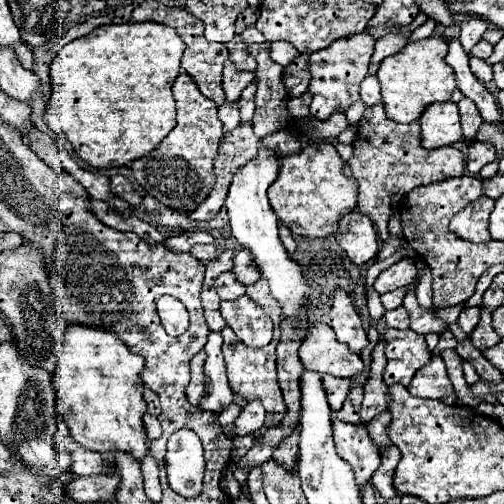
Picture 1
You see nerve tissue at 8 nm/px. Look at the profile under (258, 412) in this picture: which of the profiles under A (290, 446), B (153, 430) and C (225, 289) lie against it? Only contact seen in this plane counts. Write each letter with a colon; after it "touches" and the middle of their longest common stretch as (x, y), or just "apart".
A: apart
B: apart
C: apart

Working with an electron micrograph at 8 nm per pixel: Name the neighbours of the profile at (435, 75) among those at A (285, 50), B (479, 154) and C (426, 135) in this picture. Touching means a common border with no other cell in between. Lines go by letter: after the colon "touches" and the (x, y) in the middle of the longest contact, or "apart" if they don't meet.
A: apart
B: apart
C: touches (432, 103)

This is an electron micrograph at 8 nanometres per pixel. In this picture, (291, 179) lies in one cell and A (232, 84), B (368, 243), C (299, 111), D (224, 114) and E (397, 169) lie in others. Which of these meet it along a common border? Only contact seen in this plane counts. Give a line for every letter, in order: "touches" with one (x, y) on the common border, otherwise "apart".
A: apart
B: touches (339, 220)
C: apart
D: apart
E: touches (355, 181)

